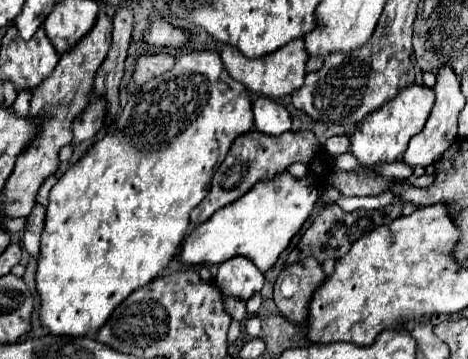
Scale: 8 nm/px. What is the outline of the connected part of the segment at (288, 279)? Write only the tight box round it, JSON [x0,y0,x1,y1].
[275,259,325,323]

